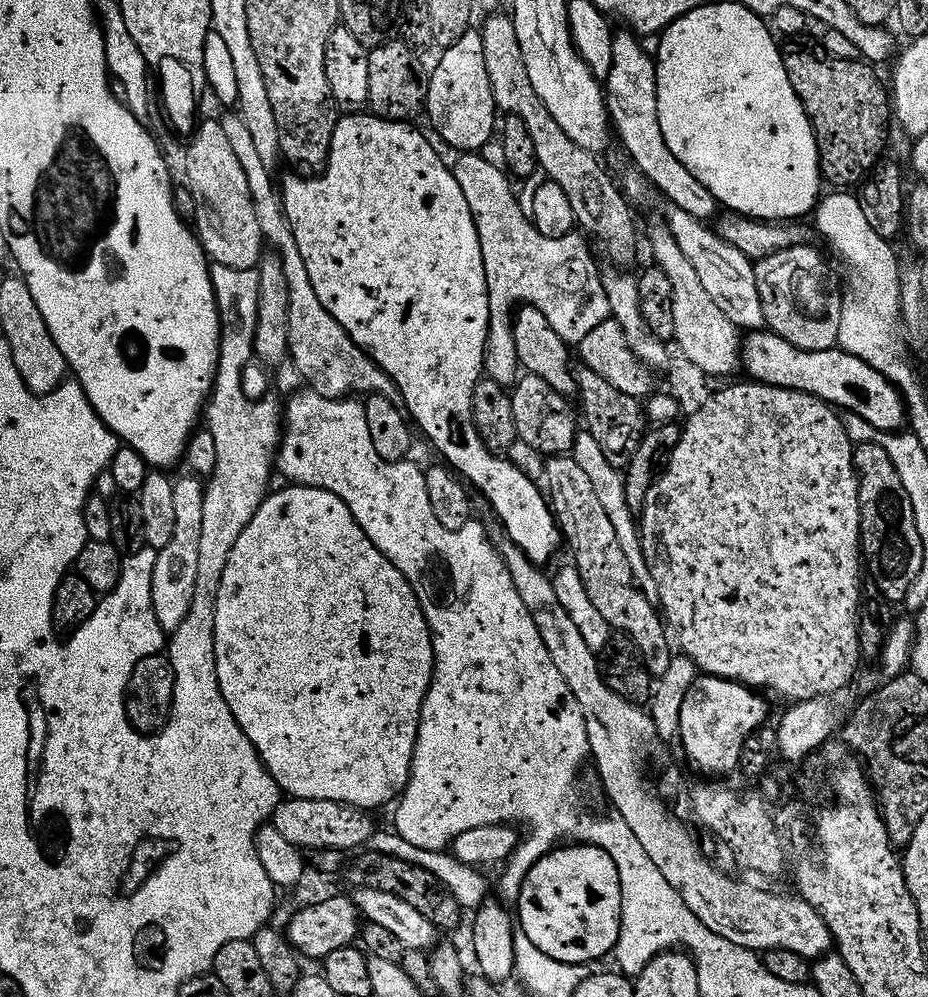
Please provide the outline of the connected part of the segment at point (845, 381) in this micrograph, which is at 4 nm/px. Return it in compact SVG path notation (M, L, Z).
M752 330L742 340L742 368L752 375L749 377L753 381L773 384L779 388L793 388L799 392L809 392L837 409L866 418L866 422L881 430L899 429L906 420L904 399L900 397L897 388L878 370L874 370L874 366L866 366L862 358L854 358L854 354L844 352L839 346L826 350L798 350L798 346L790 346L790 342L786 342L786 338L782 338L777 332Z

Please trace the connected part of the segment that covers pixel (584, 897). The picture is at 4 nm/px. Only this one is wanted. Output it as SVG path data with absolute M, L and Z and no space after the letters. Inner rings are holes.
M568 842L539 856L527 865L525 872L528 873L522 876L520 892L514 901L514 916L519 931L524 932L538 950L558 962L591 965L592 960L607 952L609 955L615 949L616 939L620 937L620 883L618 866L614 866L614 858L610 858L606 850L593 844Z

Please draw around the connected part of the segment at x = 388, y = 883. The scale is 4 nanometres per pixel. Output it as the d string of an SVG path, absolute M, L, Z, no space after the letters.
M364 850L361 856L356 856L347 865L349 885L352 888L370 887L375 890L384 890L389 894L394 894L397 898L402 898L405 902L410 902L414 909L420 911L435 925L437 929L456 928L460 924L460 913L462 907L455 900L455 895L451 890L440 884L434 874L422 866L412 865L410 862L402 861L401 858L390 857L386 854Z

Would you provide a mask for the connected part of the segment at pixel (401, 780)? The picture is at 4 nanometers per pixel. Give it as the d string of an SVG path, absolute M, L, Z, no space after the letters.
M289 483L288 488L269 491L264 501L254 510L254 518L246 522L234 550L226 558L226 570L222 570L222 582L218 586L218 598L214 610L214 662L218 670L216 690L226 698L234 722L242 726L242 734L250 738L264 763L264 769L274 778L281 793L301 800L333 800L347 804L353 810L373 810L379 804L391 805L403 792L410 762L414 754L414 742L418 734L418 718L426 690L432 681L432 662L436 659L432 649L432 632L422 614L420 599L414 594L412 584L366 538L362 526L350 514L346 502L325 488L311 488L305 484Z

